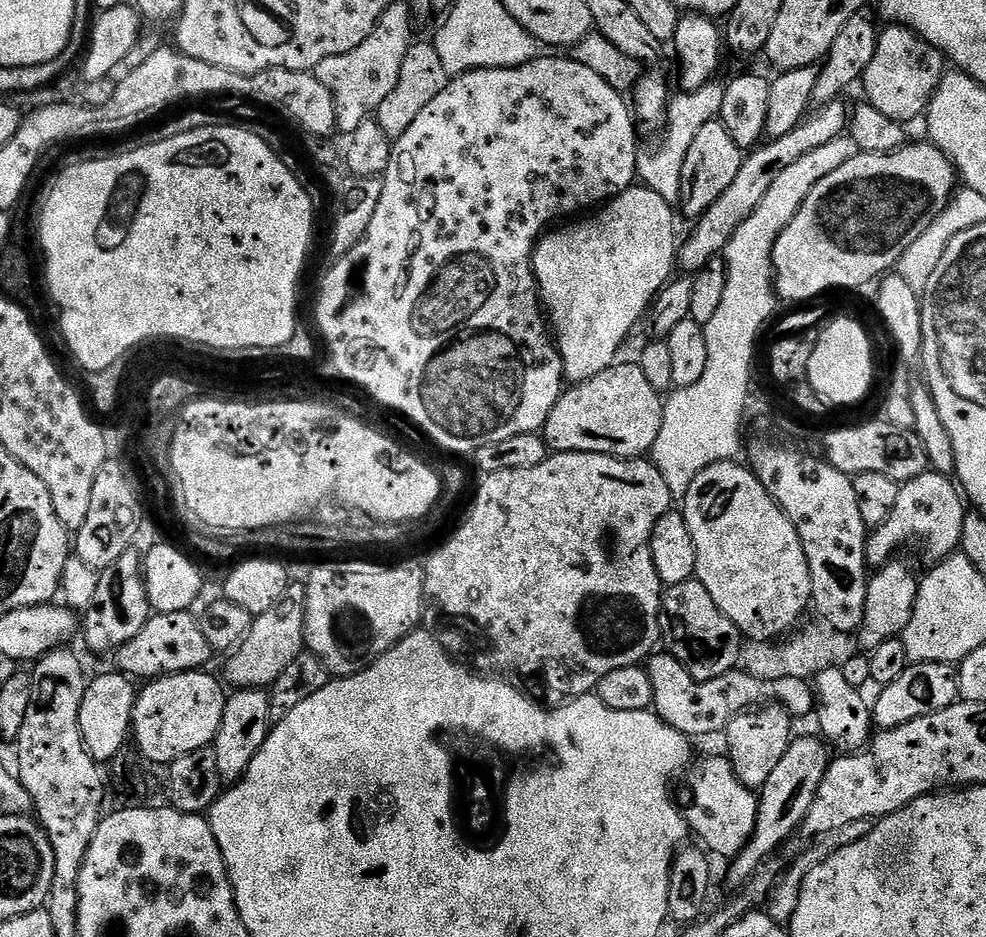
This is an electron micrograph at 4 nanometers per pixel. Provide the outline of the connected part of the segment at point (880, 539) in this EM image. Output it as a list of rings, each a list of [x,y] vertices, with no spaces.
[[[931,470],[923,472],[918,478],[907,480],[900,485],[898,502],[890,510],[890,518],[868,533],[864,547],[864,560],[869,569],[879,570],[897,555],[899,548],[907,544],[920,544],[928,562],[945,560],[951,552],[960,548],[966,504],[962,492],[949,477]]]

